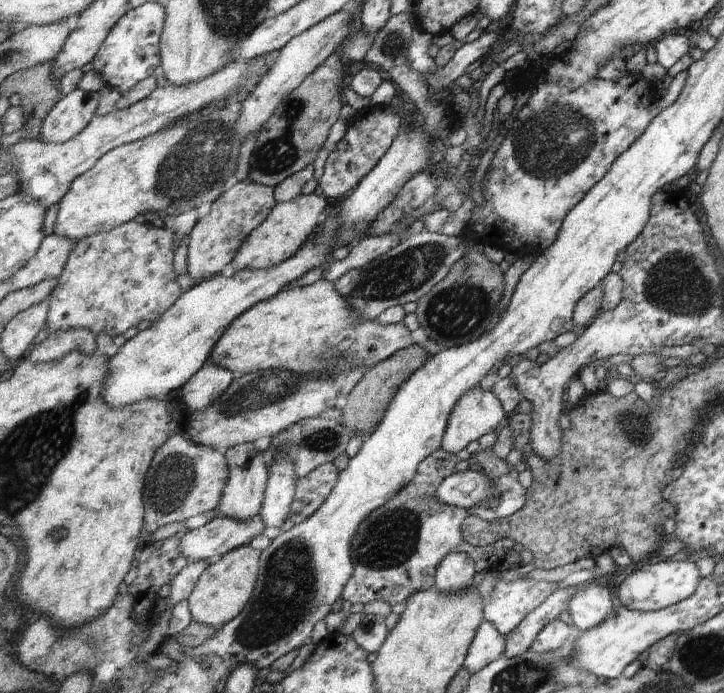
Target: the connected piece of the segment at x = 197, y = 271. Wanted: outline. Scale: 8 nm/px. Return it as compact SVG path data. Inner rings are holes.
M248 178L229 185L224 194L212 204L209 214L198 220L189 232L189 276L201 282L221 275L236 259L236 252L240 252L245 240L272 215L277 204L274 188L271 186L250 182Z

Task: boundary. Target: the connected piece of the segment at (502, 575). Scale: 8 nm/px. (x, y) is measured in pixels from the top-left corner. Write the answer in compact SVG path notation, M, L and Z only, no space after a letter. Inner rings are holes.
M479 569L476 574L476 583L474 587L481 594L484 604L484 618L487 618L491 624L497 626L497 630L501 634L507 636L520 627L523 620L533 613L541 604L545 604L545 600L549 599L556 591L555 583L532 580L513 576L512 572L493 569Z

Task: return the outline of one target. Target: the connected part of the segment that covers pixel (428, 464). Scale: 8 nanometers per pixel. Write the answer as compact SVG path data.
M443 449L433 452L431 457L417 466L413 483L401 490L395 500L389 500L389 504L377 508L369 515L369 520L365 520L361 532L357 532L352 554L356 571L344 590L344 601L364 605L373 600L383 600L390 603L392 611L401 616L407 612L407 602L411 596L433 588L437 570L449 554L467 554L475 564L489 560L487 556L481 556L485 550L473 548L464 538L464 523L483 508L452 506L437 496L441 482L448 477L448 473L443 474L448 471L440 471L439 468L449 455Z

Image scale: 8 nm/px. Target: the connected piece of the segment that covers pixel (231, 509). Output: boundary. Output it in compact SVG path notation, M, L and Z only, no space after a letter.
M247 443L227 449L224 456L230 469L229 481L225 486L219 510L223 512L224 517L233 518L233 520L253 520L261 513L270 476L263 452L257 450L255 444Z

